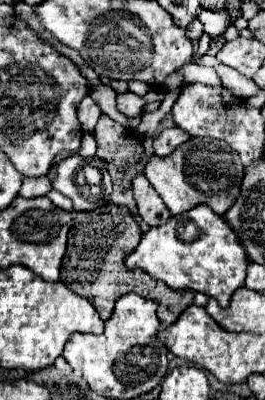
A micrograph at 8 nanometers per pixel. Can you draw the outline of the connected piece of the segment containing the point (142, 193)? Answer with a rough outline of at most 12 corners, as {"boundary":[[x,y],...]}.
{"boundary":[[145,175],[133,179],[133,197],[149,227],[169,221],[169,209]]}

